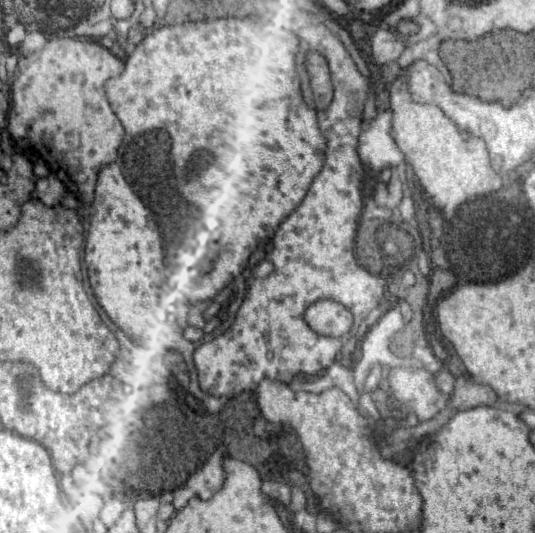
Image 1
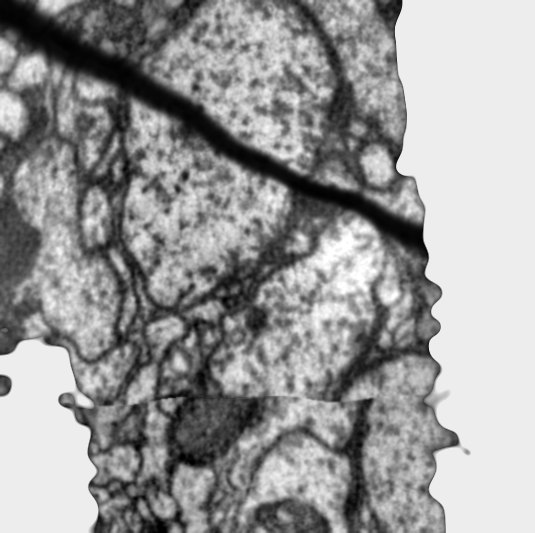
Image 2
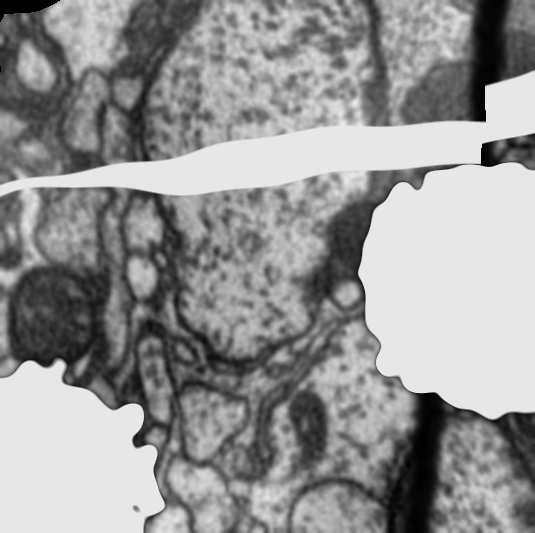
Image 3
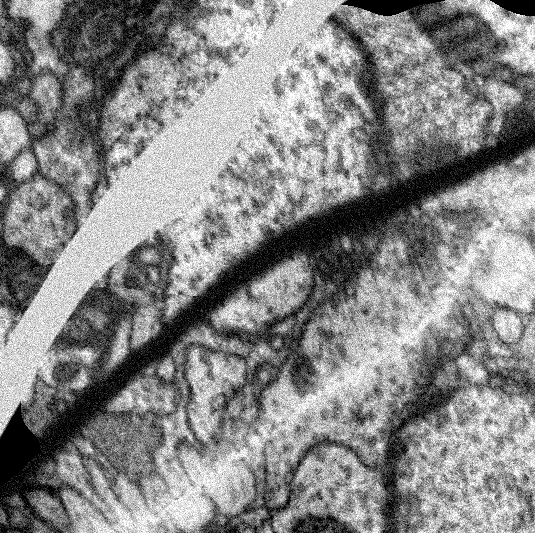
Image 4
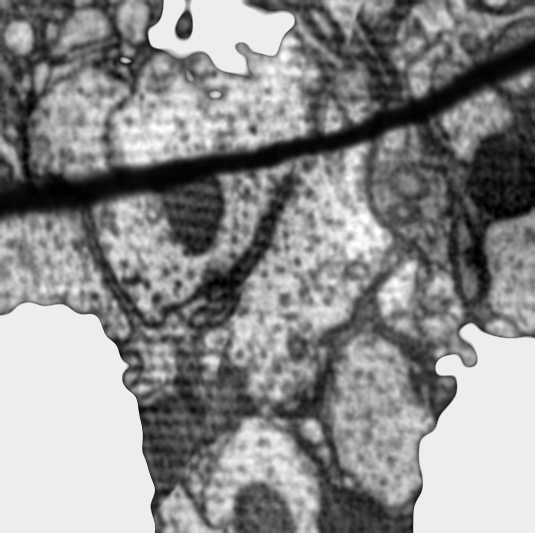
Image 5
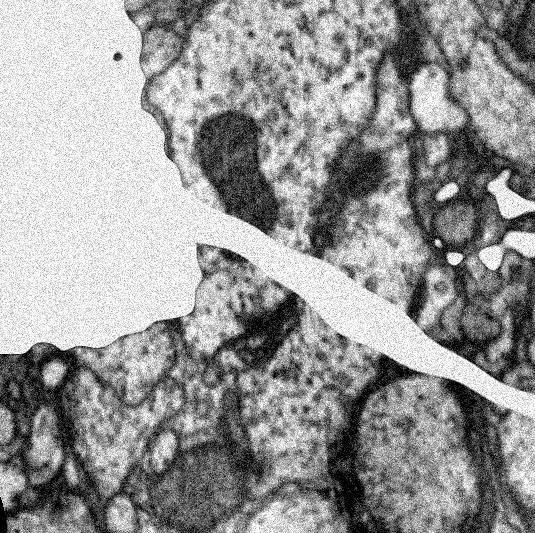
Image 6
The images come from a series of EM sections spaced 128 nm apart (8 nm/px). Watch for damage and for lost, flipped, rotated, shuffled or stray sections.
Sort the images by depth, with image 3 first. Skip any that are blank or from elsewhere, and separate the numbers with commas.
3, 4, 2, 6, 5, 1

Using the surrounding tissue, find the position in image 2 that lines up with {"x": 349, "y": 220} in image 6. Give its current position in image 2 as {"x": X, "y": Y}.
{"x": 315, "y": 230}

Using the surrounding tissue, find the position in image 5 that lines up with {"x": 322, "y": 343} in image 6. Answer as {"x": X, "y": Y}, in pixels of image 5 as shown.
{"x": 299, "y": 286}

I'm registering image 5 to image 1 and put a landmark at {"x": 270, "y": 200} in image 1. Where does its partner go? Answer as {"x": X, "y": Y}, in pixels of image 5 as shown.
{"x": 268, "y": 181}

